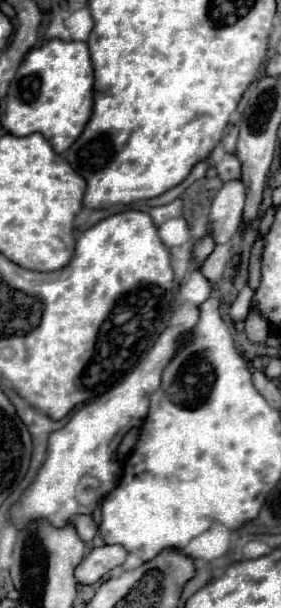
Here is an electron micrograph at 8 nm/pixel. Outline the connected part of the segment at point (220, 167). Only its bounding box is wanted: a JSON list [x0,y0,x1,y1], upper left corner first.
[216,153,240,181]

